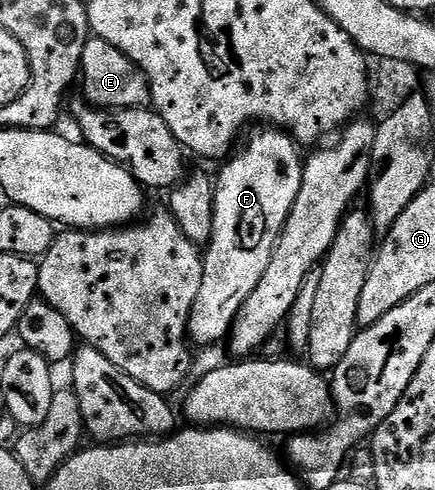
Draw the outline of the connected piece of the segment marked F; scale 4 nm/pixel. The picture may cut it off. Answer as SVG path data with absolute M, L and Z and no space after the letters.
M280 129L258 131L261 132L241 152L238 150L215 178L213 236L207 244L209 252L206 250L203 255L205 271L201 275L201 288L193 311L189 314L187 332L188 338L201 347L209 347L220 339L222 342L228 336L239 309L245 304L247 297L251 297L263 273L267 271L267 265L273 260L273 248L281 238L281 231L291 213L295 197L299 197L299 185L303 181L303 155L297 152L300 151L298 144L294 143L292 135Z

